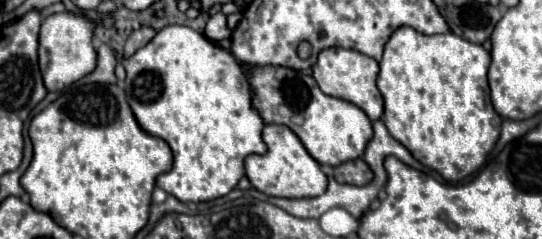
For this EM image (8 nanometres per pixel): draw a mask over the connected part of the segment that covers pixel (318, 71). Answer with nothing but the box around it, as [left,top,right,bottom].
[312,48,384,122]

